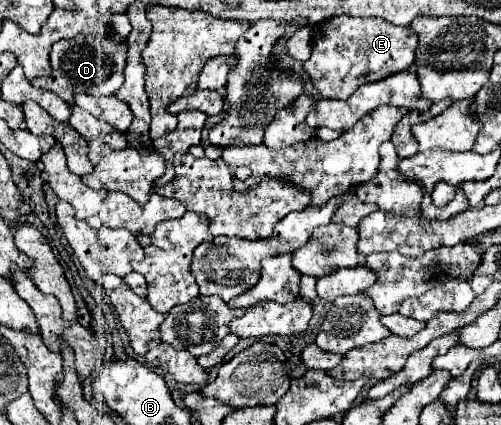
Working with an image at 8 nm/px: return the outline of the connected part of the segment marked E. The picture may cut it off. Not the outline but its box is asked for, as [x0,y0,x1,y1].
[303,16,417,98]

